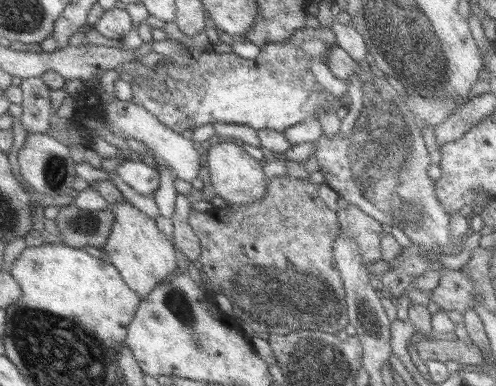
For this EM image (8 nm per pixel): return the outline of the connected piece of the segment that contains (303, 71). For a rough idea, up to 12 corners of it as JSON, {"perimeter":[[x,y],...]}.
{"perimeter":[[305,27],[255,59],[213,50],[128,77],[169,130],[283,133],[342,110],[307,62],[336,41]]}

